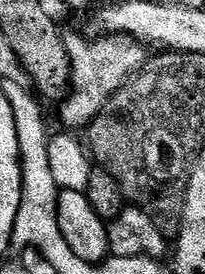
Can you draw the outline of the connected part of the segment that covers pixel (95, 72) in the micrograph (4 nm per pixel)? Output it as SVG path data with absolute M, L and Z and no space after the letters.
M78 34L65 35L70 57L70 89L61 103L62 122L71 131L85 131L108 104L108 100L146 63L148 50L145 45L125 34L98 36L89 42Z

